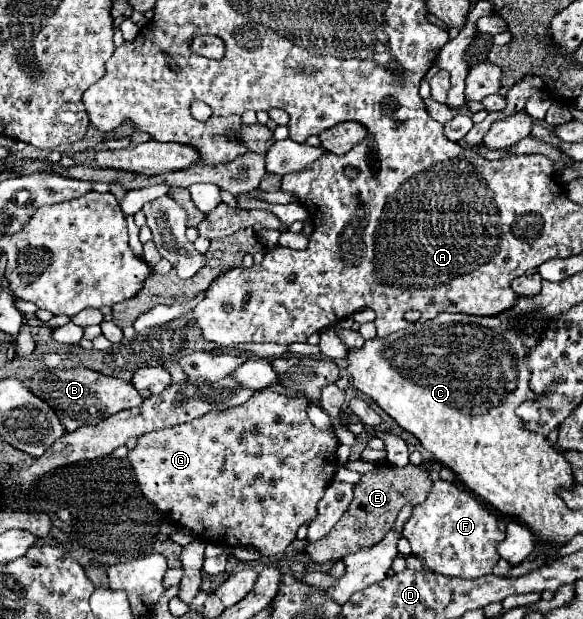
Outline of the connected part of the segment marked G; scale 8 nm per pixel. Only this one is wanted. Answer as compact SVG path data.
M262 389L262 391L256 391L240 407L230 407L226 411L212 411L190 423L182 423L182 425L176 425L170 429L160 429L160 431L138 437L138 445L128 451L128 461L132 463L132 469L136 473L136 481L140 485L142 495L158 511L162 511L172 523L188 529L196 539L200 539L204 543L222 543L226 547L256 547L258 551L262 551L264 557L274 557L274 555L282 553L296 539L298 527L310 525L310 521L316 517L316 503L322 499L326 485L330 485L330 481L334 479L334 473L336 473L338 445L340 445L338 439L330 431L322 431L316 425L312 425L312 421L308 417L308 401L302 395L288 397L288 395L276 393L272 389Z

